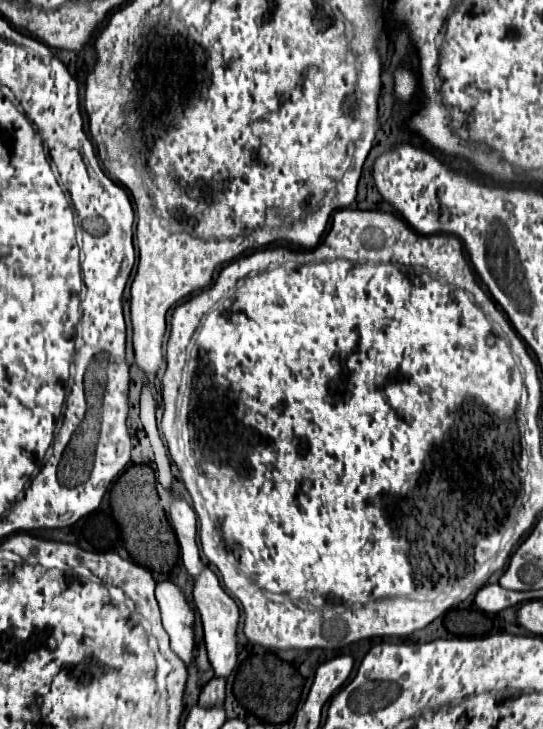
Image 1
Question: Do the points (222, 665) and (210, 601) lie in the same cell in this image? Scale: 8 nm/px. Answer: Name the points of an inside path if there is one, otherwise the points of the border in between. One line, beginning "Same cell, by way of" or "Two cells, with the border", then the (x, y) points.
Same cell, by way of (220, 660), (227, 636)

